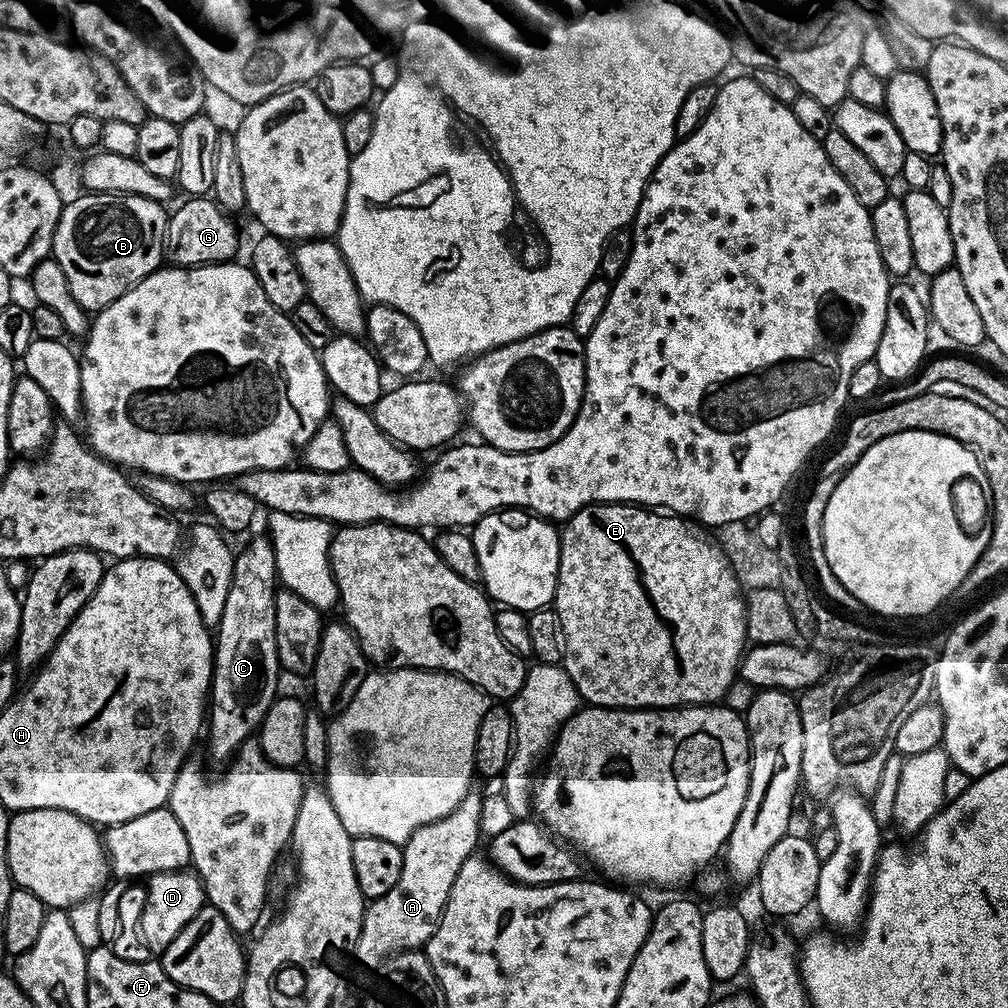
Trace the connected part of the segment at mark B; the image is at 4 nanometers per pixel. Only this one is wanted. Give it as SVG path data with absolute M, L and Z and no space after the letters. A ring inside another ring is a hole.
M80 194L77 200L69 204L67 201L61 207L58 226L54 230L51 259L62 266L62 274L66 274L66 282L70 282L70 294L74 294L74 302L78 302L78 306L82 306L85 312L95 314L110 306L110 302L118 299L127 288L133 288L143 276L161 267L165 259L164 236L168 233L169 218L164 208L161 201L141 196L95 194Z

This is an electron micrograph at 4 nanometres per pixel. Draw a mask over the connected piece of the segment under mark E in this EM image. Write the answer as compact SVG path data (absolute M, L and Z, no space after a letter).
M591 504L574 514L560 532L560 565L556 579L554 607L566 634L562 667L579 692L579 699L597 708L659 710L685 706L712 706L723 701L732 683L738 679L740 659L749 643L744 617L744 592L726 554L707 527L675 514L661 514L635 504Z

